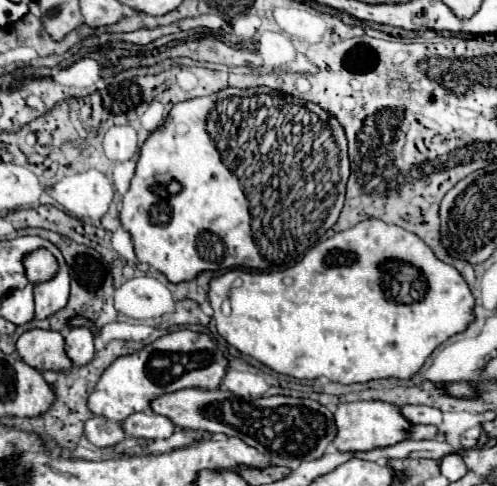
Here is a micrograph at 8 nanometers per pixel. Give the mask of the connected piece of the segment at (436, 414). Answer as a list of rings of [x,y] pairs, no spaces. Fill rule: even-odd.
[[[403,406],[401,408],[403,416],[411,422],[411,424],[441,424],[441,410],[437,408],[429,408],[429,406]]]

